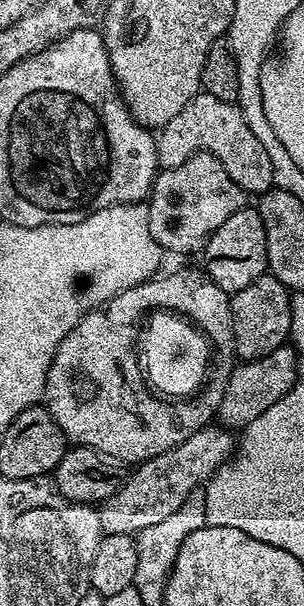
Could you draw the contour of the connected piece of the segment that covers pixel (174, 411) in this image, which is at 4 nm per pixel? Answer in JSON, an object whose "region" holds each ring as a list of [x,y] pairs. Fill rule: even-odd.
{"region":[[[202,269],[174,271],[171,275],[164,275],[148,279],[145,283],[137,283],[132,289],[124,289],[119,293],[122,299],[118,296],[109,299],[104,305],[109,307],[110,311],[102,307],[106,315],[97,315],[94,310],[89,311],[87,314],[90,319],[84,316],[86,323],[79,321],[82,327],[76,325],[78,331],[72,329],[74,335],[69,332],[68,337],[60,341],[46,378],[44,406],[56,421],[56,425],[60,425],[67,440],[74,445],[91,447],[100,453],[108,453],[108,457],[116,457],[124,465],[137,465],[160,453],[168,453],[168,449],[179,447],[181,443],[188,441],[188,437],[192,437],[192,433],[207,426],[217,416],[218,406],[226,392],[230,380],[226,376],[226,371],[233,373],[236,366],[232,313],[226,315],[230,295],[224,289],[220,289],[220,285],[213,283]],[[178,307],[182,307],[179,315],[193,323],[206,336],[212,348],[212,366],[206,382],[202,384],[197,394],[185,401],[167,401],[155,394],[144,378],[144,372],[138,364],[140,355],[136,350],[134,326],[138,322],[139,326],[151,311],[165,309],[175,312]]]}

